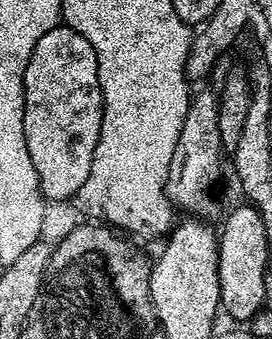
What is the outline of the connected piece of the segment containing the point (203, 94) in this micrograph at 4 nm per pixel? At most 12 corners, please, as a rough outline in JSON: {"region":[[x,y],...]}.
{"region":[[216,91],[192,93],[167,173],[174,209],[217,212]]}

